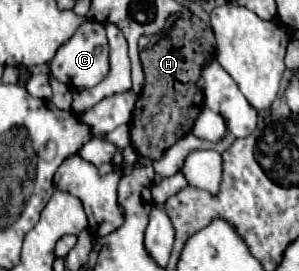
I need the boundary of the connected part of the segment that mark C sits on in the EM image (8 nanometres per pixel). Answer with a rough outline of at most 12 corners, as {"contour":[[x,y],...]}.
{"contour":[[86,20],[50,62],[56,80],[92,88],[106,78],[104,24]]}

